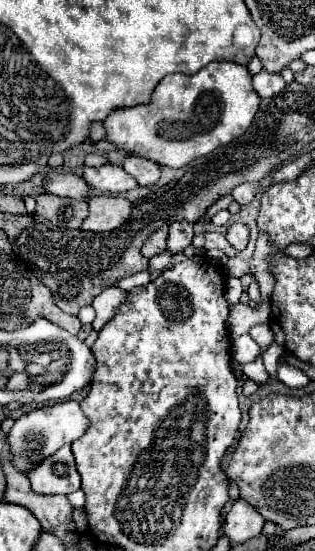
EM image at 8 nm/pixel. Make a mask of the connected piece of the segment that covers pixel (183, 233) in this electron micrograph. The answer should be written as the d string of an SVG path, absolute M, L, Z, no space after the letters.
M177 222L169 226L169 236L167 236L167 250L171 254L181 254L187 246L191 246L193 238L193 224L191 222Z

